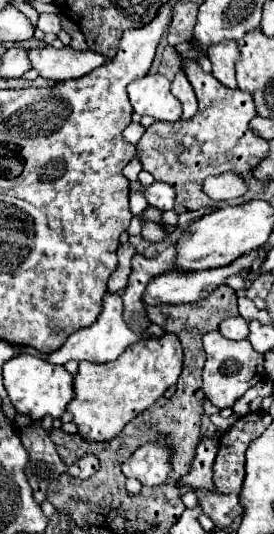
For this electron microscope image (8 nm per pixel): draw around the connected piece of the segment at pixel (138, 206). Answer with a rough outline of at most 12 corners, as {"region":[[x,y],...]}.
{"region":[[142,189],[130,191],[130,211],[134,217],[142,215]]}

